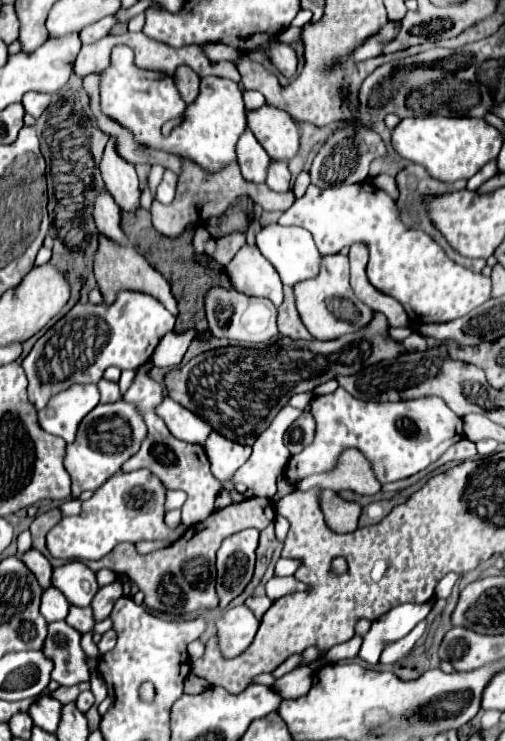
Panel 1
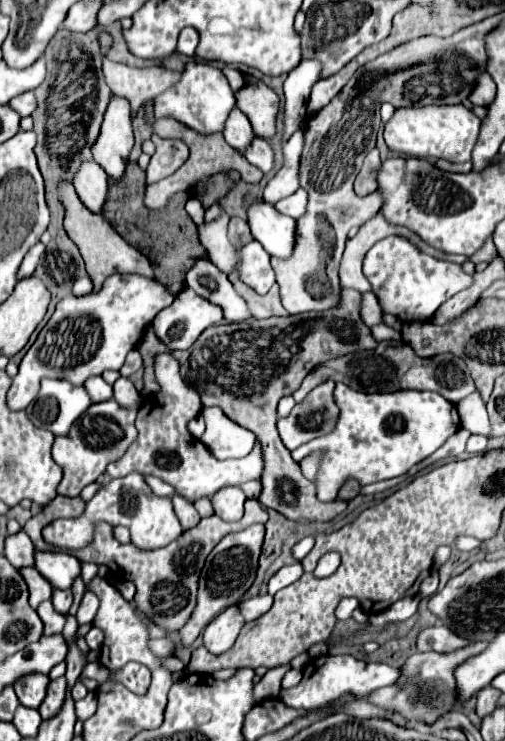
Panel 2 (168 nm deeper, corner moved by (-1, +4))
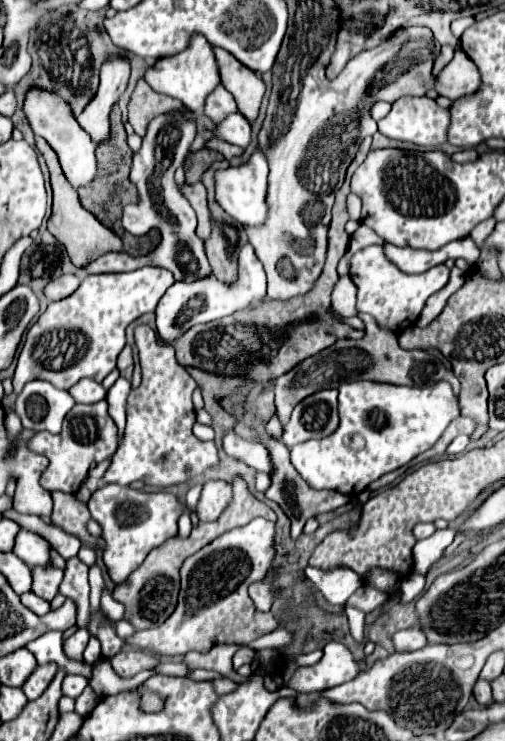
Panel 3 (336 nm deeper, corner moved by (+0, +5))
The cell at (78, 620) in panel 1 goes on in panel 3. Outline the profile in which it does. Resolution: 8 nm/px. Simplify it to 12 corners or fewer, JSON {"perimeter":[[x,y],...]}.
{"perimeter":[[32,568],[32,592],[44,600],[58,594],[62,570]]}

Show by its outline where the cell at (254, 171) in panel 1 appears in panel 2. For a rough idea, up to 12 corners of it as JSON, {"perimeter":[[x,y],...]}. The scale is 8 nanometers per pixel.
{"perimeter":[[239,109],[227,119],[223,137],[231,147],[245,151],[255,133]]}

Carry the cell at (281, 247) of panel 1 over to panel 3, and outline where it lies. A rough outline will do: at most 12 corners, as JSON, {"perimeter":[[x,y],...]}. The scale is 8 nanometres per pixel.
{"perimeter":[[266,158],[216,170],[216,202],[240,224],[266,218]]}

